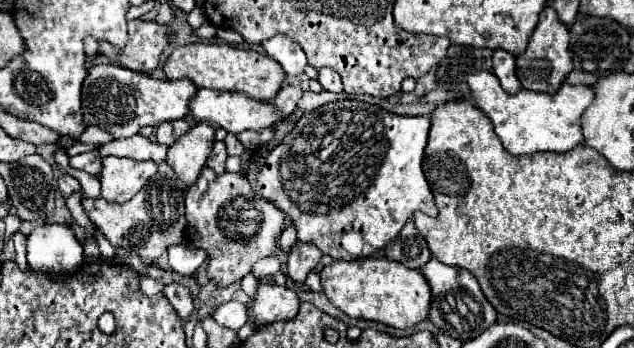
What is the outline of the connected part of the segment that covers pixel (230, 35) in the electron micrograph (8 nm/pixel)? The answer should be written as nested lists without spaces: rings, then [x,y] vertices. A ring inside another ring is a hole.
[[[218,28],[214,37],[223,39],[224,41],[226,41],[229,44],[243,43],[242,36],[239,33],[235,32],[234,30],[228,29],[228,28]]]

